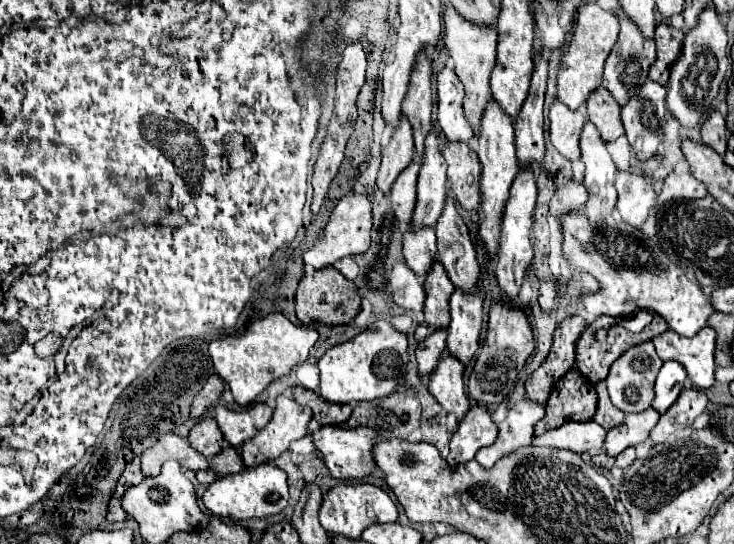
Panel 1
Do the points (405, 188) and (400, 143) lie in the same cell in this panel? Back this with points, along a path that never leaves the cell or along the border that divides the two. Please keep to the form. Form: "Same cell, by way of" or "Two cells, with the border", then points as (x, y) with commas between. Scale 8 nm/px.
Two cells, with the border (389, 194), (399, 174), (416, 159)

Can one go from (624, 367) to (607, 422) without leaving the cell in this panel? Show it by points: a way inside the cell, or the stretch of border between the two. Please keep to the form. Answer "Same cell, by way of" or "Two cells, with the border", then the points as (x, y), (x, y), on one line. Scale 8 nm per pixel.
Two cells, with the border (604, 381), (606, 382), (606, 387), (611, 402), (617, 408), (619, 408), (619, 410), (622, 410), (626, 415)

